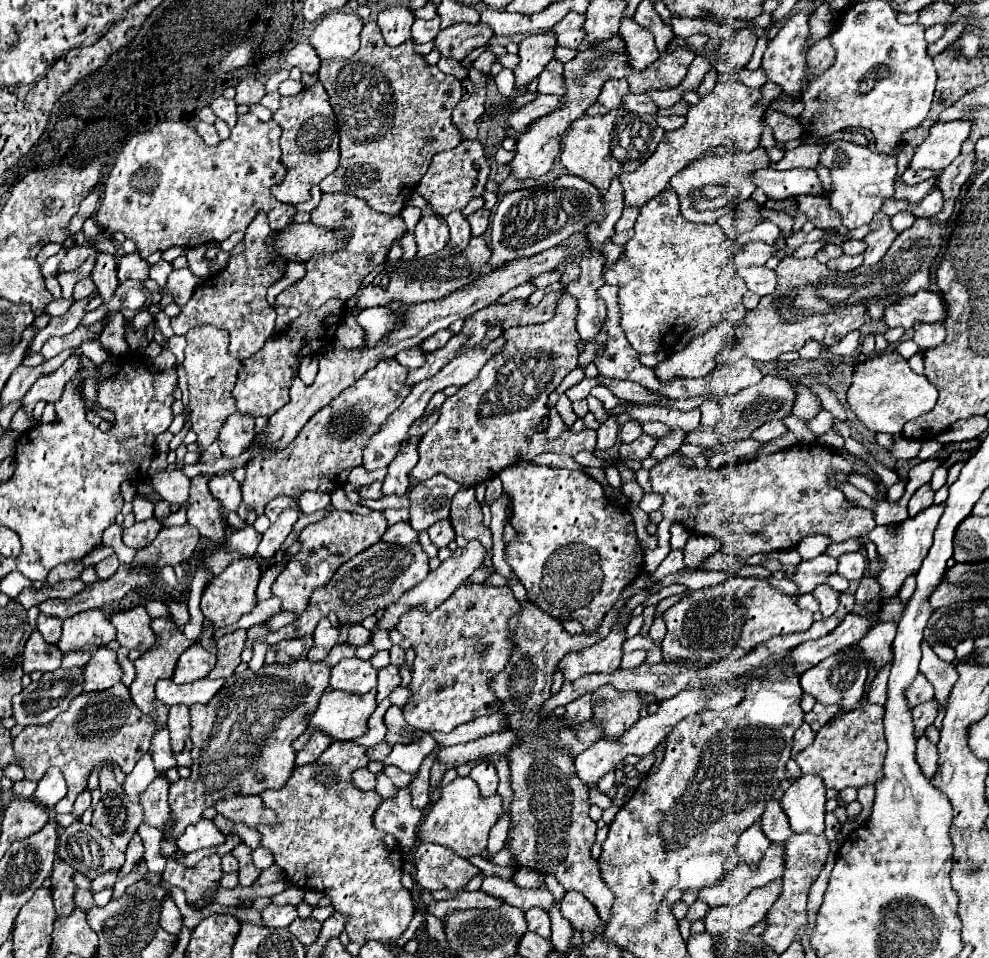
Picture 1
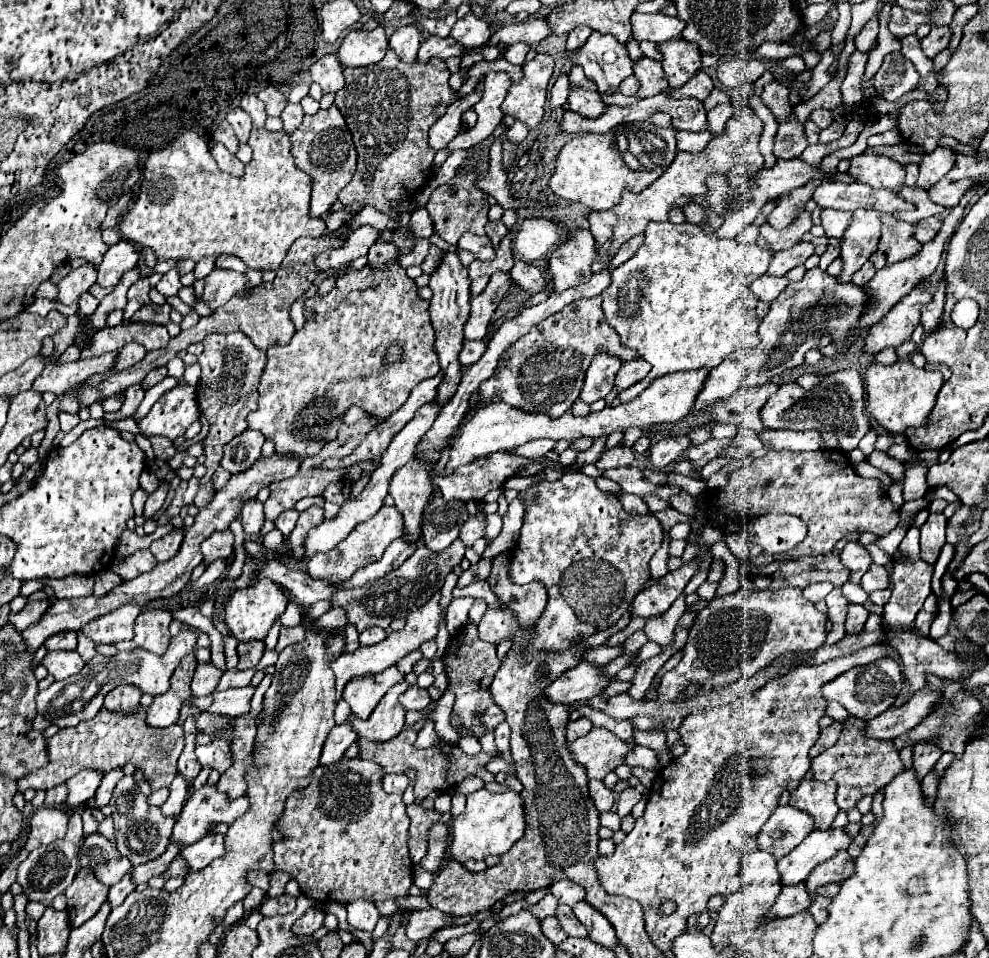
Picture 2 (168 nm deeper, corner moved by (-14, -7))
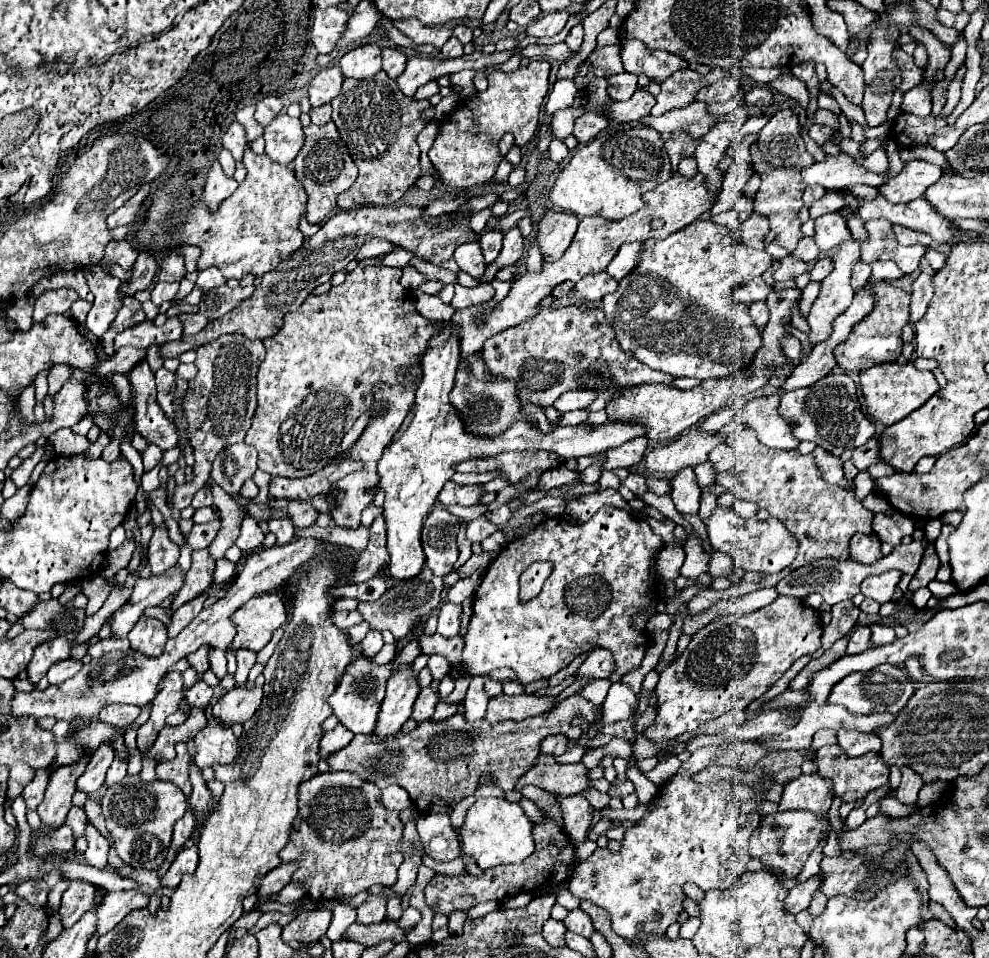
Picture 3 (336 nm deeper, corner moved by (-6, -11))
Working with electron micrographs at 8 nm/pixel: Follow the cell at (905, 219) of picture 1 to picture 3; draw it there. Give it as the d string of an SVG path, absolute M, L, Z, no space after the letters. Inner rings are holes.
M926 247L926 253L924 253L924 259L932 265L934 271L940 271L944 267L944 261L946 261L946 255L934 247Z

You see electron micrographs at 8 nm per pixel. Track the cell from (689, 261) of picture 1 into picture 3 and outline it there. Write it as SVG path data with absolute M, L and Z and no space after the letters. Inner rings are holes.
M694 221L690 225L686 225L686 229L680 229L678 233L666 237L666 239L646 239L642 243L642 253L640 253L640 261L638 265L632 269L630 275L626 275L624 279L618 281L618 289L610 295L606 295L602 299L602 307L604 307L604 313L606 313L606 321L608 325L614 329L616 333L616 341L620 345L622 351L630 351L638 361L646 363L648 367L652 369L658 369L658 371L664 371L672 377L696 377L698 381L704 381L704 379L716 379L716 377L726 377L726 375L732 375L740 369L744 369L746 365L750 365L756 349L762 345L760 341L760 331L756 329L756 325L752 323L750 315L748 315L748 307L744 303L736 303L734 301L734 287L736 283L740 281L748 281L752 277L758 277L762 275L768 267L772 265L772 257L764 251L764 249L752 249L752 247L746 247L746 245L738 245L734 241L734 237L730 235L728 227L724 225L714 225L712 221Z

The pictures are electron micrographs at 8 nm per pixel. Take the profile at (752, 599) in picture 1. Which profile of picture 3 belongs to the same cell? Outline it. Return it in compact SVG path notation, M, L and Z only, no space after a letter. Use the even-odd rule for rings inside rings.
M778 597L766 605L766 609L756 609L746 615L726 615L718 617L706 627L702 627L696 635L692 635L686 651L676 659L670 667L660 673L660 681L656 685L656 717L654 725L644 729L644 737L668 745L674 737L696 731L706 721L720 717L732 709L746 709L754 699L766 693L802 655L812 655L820 647L822 625L818 619L818 611L808 607L802 599Z

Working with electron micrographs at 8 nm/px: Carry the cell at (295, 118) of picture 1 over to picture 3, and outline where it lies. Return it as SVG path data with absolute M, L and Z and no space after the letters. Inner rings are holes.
M332 121L326 125L308 125L304 127L304 145L298 151L298 157L294 157L294 173L298 181L304 185L308 193L308 205L306 205L306 219L310 223L322 223L326 221L332 211L336 209L336 195L344 193L356 179L356 165L350 159L350 153L346 145L342 143L338 129Z

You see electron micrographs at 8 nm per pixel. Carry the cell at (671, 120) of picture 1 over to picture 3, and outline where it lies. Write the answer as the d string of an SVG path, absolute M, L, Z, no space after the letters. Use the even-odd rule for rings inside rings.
M680 157L680 163L678 163L678 171L684 175L684 177L692 177L692 173L696 173L696 161L694 157Z

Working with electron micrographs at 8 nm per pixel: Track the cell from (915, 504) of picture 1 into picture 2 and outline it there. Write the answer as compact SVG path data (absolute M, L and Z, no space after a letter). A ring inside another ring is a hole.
M930 513L928 521L920 527L920 557L930 565L938 561L942 547L946 543L944 539L946 521L948 519L942 513Z

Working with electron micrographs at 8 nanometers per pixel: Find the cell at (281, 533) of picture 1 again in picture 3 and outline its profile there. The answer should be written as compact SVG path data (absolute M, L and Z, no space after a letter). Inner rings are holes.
M296 501L288 507L288 517L296 529L308 529L316 523L318 511L312 505L308 505L306 501Z

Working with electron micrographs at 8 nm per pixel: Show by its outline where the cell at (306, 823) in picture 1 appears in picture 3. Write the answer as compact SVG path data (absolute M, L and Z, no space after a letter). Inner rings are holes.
M326 771L314 775L298 791L298 817L290 841L280 851L282 863L298 861L294 881L306 889L312 901L350 899L372 885L394 885L404 857L396 849L402 837L398 813L380 803L380 789L354 773Z

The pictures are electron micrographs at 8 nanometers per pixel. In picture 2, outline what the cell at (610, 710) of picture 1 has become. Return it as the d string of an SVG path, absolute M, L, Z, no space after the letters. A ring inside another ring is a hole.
M594 727L586 737L568 743L568 751L576 763L580 763L588 775L588 779L604 779L610 771L614 771L624 757L634 749L620 741L614 733L602 727Z

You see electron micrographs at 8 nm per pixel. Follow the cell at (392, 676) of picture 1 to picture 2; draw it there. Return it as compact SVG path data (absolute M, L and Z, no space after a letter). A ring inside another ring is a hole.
M412 685L412 689L408 689L406 693L402 693L400 701L402 701L402 705L406 709L414 709L414 711L422 711L422 709L426 709L432 703L428 691L420 689L418 685Z

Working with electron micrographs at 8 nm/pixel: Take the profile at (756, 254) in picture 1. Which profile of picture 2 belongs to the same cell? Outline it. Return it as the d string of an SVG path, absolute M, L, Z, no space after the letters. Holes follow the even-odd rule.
M798 243L786 251L774 253L774 259L770 263L770 275L786 275L796 265L802 265L812 253L814 253L812 243Z

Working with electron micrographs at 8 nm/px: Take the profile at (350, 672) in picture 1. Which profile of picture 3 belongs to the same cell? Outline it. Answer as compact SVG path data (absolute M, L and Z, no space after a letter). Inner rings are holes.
M414 639L414 641L410 641L410 643L408 643L390 663L386 663L386 665L376 665L376 663L372 663L372 661L366 659L366 657L354 659L354 661L348 665L346 673L342 675L338 689L336 689L336 691L332 693L332 697L328 699L328 703L330 703L332 711L334 711L334 715L340 719L340 723L342 723L346 729L350 729L352 733L370 735L372 729L374 729L374 725L376 725L378 707L380 707L380 703L382 703L382 699L384 699L386 681L394 675L396 669L408 667L408 665L418 657L418 653L420 653L420 645L418 645L418 639Z

